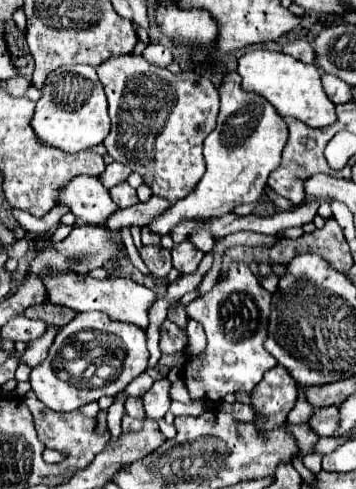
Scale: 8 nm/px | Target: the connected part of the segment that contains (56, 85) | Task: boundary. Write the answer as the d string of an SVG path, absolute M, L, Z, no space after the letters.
M72 65L50 73L46 87L42 89L42 97L36 103L32 127L40 141L66 153L78 153L102 143L110 133L110 117L108 101L96 69L90 65Z

